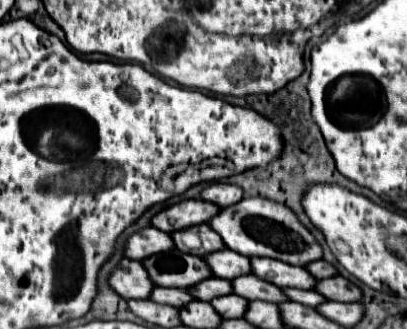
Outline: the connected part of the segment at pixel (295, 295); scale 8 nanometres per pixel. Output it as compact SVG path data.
M286 287L286 289L282 289L284 291L284 295L290 299L290 301L298 301L298 303L302 303L302 305L312 305L312 307L316 307L316 305L320 305L322 301L326 301L320 293L316 293L314 289L290 289L290 287Z

